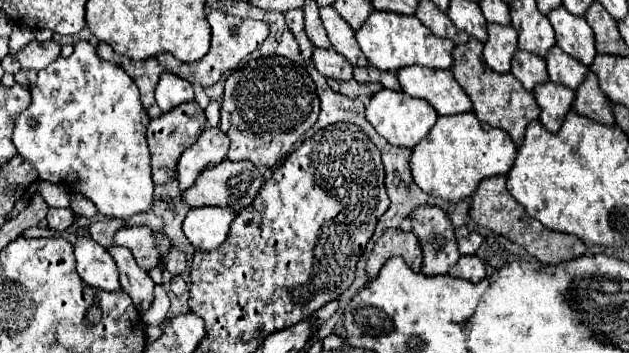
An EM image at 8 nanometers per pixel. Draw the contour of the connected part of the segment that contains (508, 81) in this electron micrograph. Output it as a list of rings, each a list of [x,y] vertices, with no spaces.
[[[470,39],[464,45],[454,47],[454,65],[452,73],[460,87],[468,93],[474,105],[474,113],[480,121],[488,123],[490,127],[506,131],[516,145],[524,141],[524,129],[530,121],[538,119],[540,109],[534,101],[534,95],[522,87],[522,83],[512,73],[494,73],[482,59],[482,43],[478,39]]]

